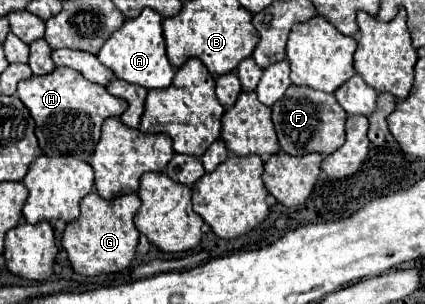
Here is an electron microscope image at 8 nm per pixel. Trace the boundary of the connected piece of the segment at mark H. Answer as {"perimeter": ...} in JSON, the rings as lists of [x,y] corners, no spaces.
{"perimeter":[[[58,66],[46,76],[32,76],[20,82],[18,96],[36,122],[36,138],[46,156],[90,156],[100,140],[102,122],[110,116],[120,116],[128,106],[124,100],[108,94],[104,86],[96,86],[76,74],[76,70],[68,70],[68,66]]]}

